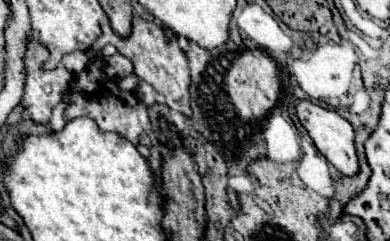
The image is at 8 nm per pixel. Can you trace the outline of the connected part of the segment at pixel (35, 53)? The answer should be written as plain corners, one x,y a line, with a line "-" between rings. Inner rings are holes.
31,37
27,41
27,51
23,57
25,87
23,87
21,107
23,107
23,113
29,115
31,121
41,123
41,125
49,123
51,109
63,99
69,79
71,79
71,71
65,69
63,65
53,71
41,69
41,65
47,59
49,59
47,47
41,41

